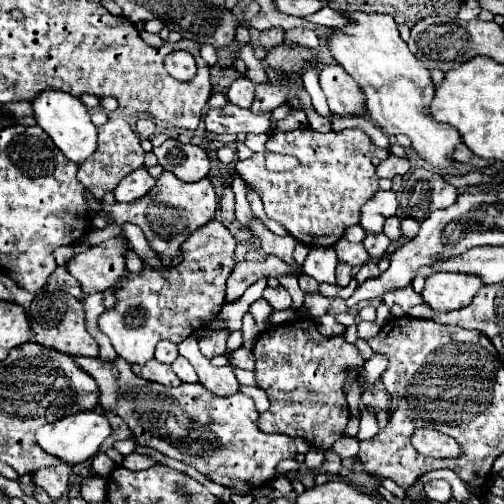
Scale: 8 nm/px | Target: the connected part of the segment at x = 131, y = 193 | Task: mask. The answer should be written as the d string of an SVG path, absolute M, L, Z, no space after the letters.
M142 166L142 168L134 170L134 174L128 174L126 178L122 178L122 182L114 190L114 198L116 198L116 202L138 200L138 198L142 198L154 186L154 182L156 180Z

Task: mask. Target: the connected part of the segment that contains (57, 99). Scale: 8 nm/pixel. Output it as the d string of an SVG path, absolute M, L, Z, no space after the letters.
M44 90L40 98L32 102L32 108L34 108L36 124L54 140L54 144L62 150L62 154L68 160L82 164L94 154L98 146L98 130L92 124L90 114L86 106L80 102L80 98L74 98L72 94L66 94L62 90Z

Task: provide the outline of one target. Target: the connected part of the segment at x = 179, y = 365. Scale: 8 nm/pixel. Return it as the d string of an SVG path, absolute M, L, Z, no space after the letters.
M182 356L176 358L176 362L172 364L172 370L176 372L176 376L178 376L182 382L198 382L196 370L194 370L192 364L190 364L186 358L182 358Z

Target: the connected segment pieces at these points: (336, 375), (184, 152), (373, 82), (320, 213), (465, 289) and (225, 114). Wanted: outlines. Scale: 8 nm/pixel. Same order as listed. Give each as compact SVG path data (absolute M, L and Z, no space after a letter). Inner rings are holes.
M296 318L288 324L282 324L278 328L268 328L258 336L258 342L254 346L256 356L256 382L260 388L266 390L270 408L260 414L260 430L264 432L278 432L288 434L292 438L300 436L310 446L328 450L338 438L344 436L346 424L348 424L348 402L346 402L346 382L350 380L350 372L356 372L354 384L362 388L360 382L360 370L366 364L356 344L350 344L342 340L342 336L322 336L318 332L318 326L312 318Z
M166 140L162 146L152 150L158 158L158 164L176 174L182 182L198 182L200 178L206 178L210 172L210 158L206 150L198 144L180 144L178 140ZM168 156L174 156L174 160L168 160Z
M344 14L354 24L330 34L328 48L334 60L356 80L364 94L366 112L370 120L386 134L406 134L412 140L412 150L430 166L456 170L460 164L452 158L462 144L462 134L454 126L436 122L430 114L430 102L434 98L434 84L430 72L410 54L406 42L398 34L398 26L388 14Z
M300 128L286 134L272 134L266 148L290 154L300 164L288 172L270 172L266 170L264 154L254 154L248 160L236 160L236 172L260 192L266 216L280 222L306 246L334 246L348 226L360 222L362 206L378 192L378 176L372 160L386 160L390 156L388 150L374 146L358 128L326 134Z
M438 272L426 278L422 296L434 310L448 312L468 306L482 286L484 282L476 274Z
M226 104L218 110L208 110L204 124L216 134L248 134L248 132L270 132L272 114L254 114L248 108Z

